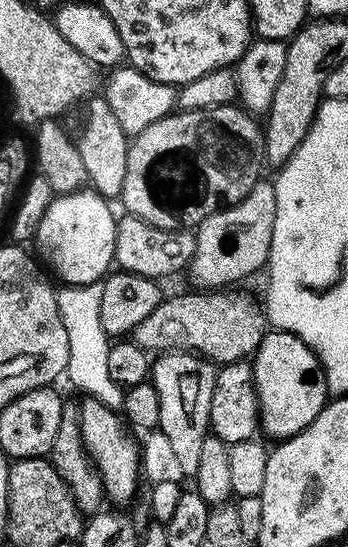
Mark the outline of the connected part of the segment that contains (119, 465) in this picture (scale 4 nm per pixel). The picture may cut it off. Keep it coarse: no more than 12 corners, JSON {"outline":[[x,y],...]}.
{"outline":[[99,400],[78,409],[108,501],[141,482],[140,445]]}

